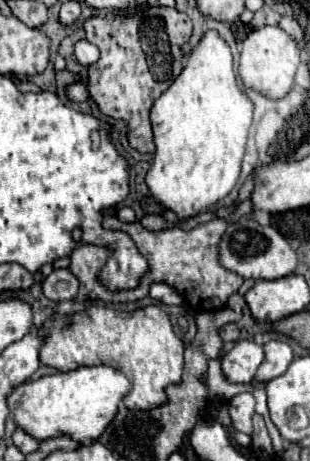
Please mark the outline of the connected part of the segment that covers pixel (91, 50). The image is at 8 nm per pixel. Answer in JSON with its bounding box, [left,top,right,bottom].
[75,41,99,65]

